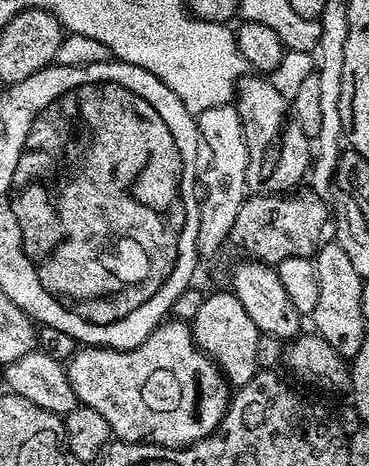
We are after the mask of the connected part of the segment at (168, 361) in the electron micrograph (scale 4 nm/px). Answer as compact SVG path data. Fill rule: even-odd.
M176 319L166 320L158 325L153 334L134 349L78 348L72 359L67 362L67 372L78 402L99 411L99 415L107 419L113 437L122 437L125 443L152 443L166 447L194 445L195 442L218 432L231 400L231 389L224 373L197 348L192 328L186 322ZM157 369L169 369L169 373L177 373L177 377L185 381L185 405L181 405L181 409L149 409L149 401L145 401L145 381L149 381L149 373L157 373Z

